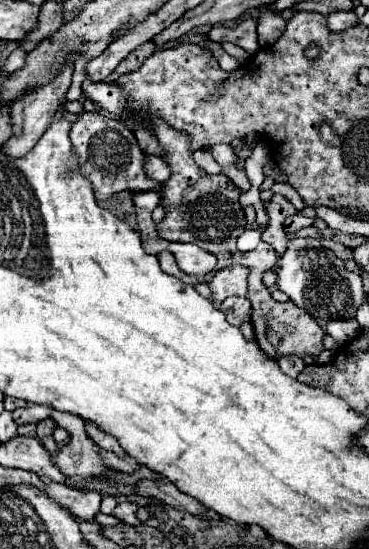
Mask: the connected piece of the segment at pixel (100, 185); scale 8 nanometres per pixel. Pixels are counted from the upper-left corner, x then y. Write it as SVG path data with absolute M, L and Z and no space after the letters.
M82 112L78 114L78 120L72 124L70 140L74 152L78 154L82 174L92 182L94 196L98 202L122 190L140 192L156 186L156 182L150 180L142 170L144 154L138 146L138 140L134 138L132 128L126 122L108 118L102 112Z

